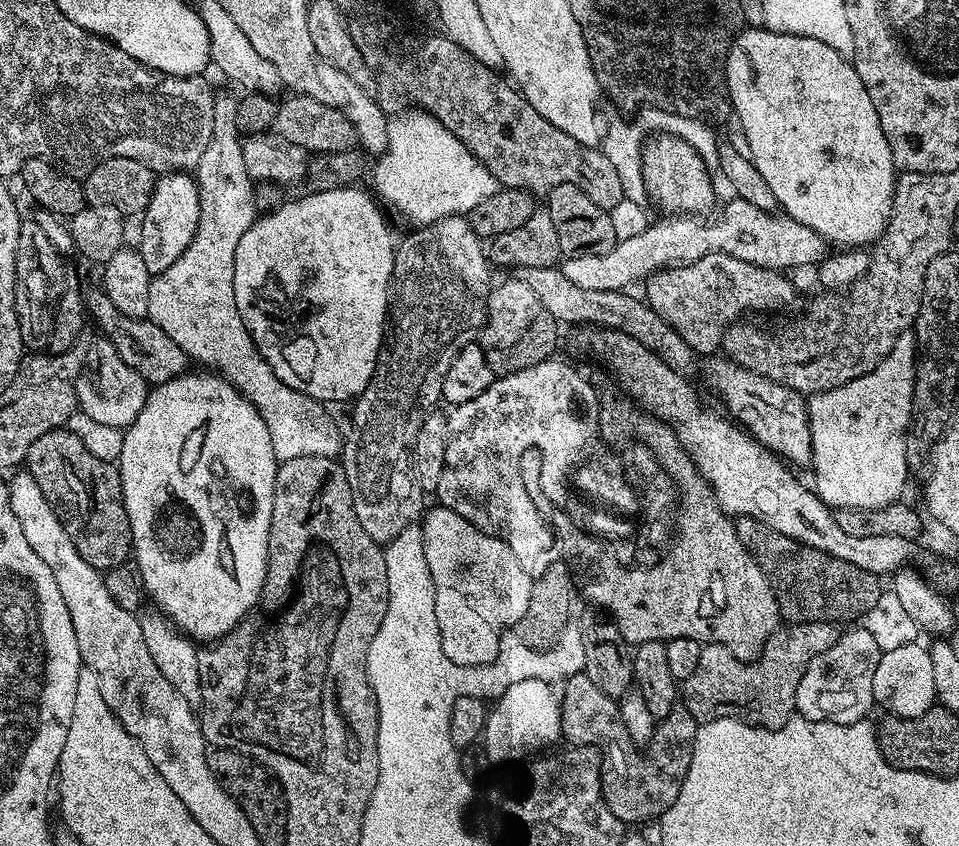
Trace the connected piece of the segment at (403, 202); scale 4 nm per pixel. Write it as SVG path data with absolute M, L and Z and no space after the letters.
M410 110L408 112L410 113L408 113L406 116L404 116L405 114L400 114L400 115L397 115L395 118L389 119L389 122L388 122L388 148L386 149L385 152L379 153L379 156L377 159L380 161L378 161L376 164L376 192L377 193L375 192L375 195L379 197L379 199L383 201L385 205L387 205L386 203L388 203L390 207L397 208L397 210L400 211L402 215L409 216L409 218L412 219L414 222L413 225L423 226L425 224L433 224L434 222L438 222L439 220L441 220L442 218L446 218L447 216L463 216L467 213L470 213L474 210L474 206L478 206L478 202L486 202L486 198L490 198L490 194L494 194L495 192L498 191L498 185L496 183L496 179L492 177L492 175L490 174L490 170L486 170L484 164L481 163L481 161L477 159L475 155L473 155L472 151L468 149L468 147L464 145L464 143L461 142L460 139L458 139L454 134L450 134L450 130L446 130L446 126L442 126L441 124L437 122L436 119L434 119L433 116L429 116L426 112L422 110L416 110L416 111Z

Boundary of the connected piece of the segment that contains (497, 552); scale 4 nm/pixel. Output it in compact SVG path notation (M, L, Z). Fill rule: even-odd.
M435 507L429 512L427 509L422 516L426 566L430 566L430 574L436 572L435 580L440 580L440 584L460 588L460 592L476 604L476 612L480 612L484 620L505 624L511 629L522 614L526 614L526 606L530 606L533 577L522 570L506 542L478 530L469 520L462 518L462 514L454 514L454 510Z

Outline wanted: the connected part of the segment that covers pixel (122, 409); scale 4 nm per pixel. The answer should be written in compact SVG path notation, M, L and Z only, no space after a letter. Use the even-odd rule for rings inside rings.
M96 338L88 346L88 359L82 373L83 379L88 379L88 385L78 392L79 411L90 414L97 422L115 428L127 428L138 418L142 406L146 402L150 385L131 368L122 362L118 350L114 350L111 339Z

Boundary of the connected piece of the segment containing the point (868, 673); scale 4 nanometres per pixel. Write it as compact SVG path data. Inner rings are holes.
M852 626L841 631L838 642L834 642L834 646L810 658L806 666L806 674L802 674L802 682L798 682L796 712L814 722L825 720L835 724L853 724L865 719L874 708L874 670L878 670L881 655L882 651L869 631L859 626Z

